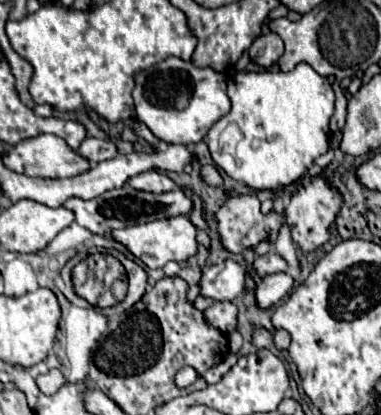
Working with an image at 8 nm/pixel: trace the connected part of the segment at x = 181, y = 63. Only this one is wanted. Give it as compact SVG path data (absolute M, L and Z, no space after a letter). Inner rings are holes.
M167 58L141 72L141 76L137 76L133 100L139 122L143 122L159 140L183 146L201 142L209 128L231 108L227 98L227 76L213 72L211 68L197 68L181 58Z

